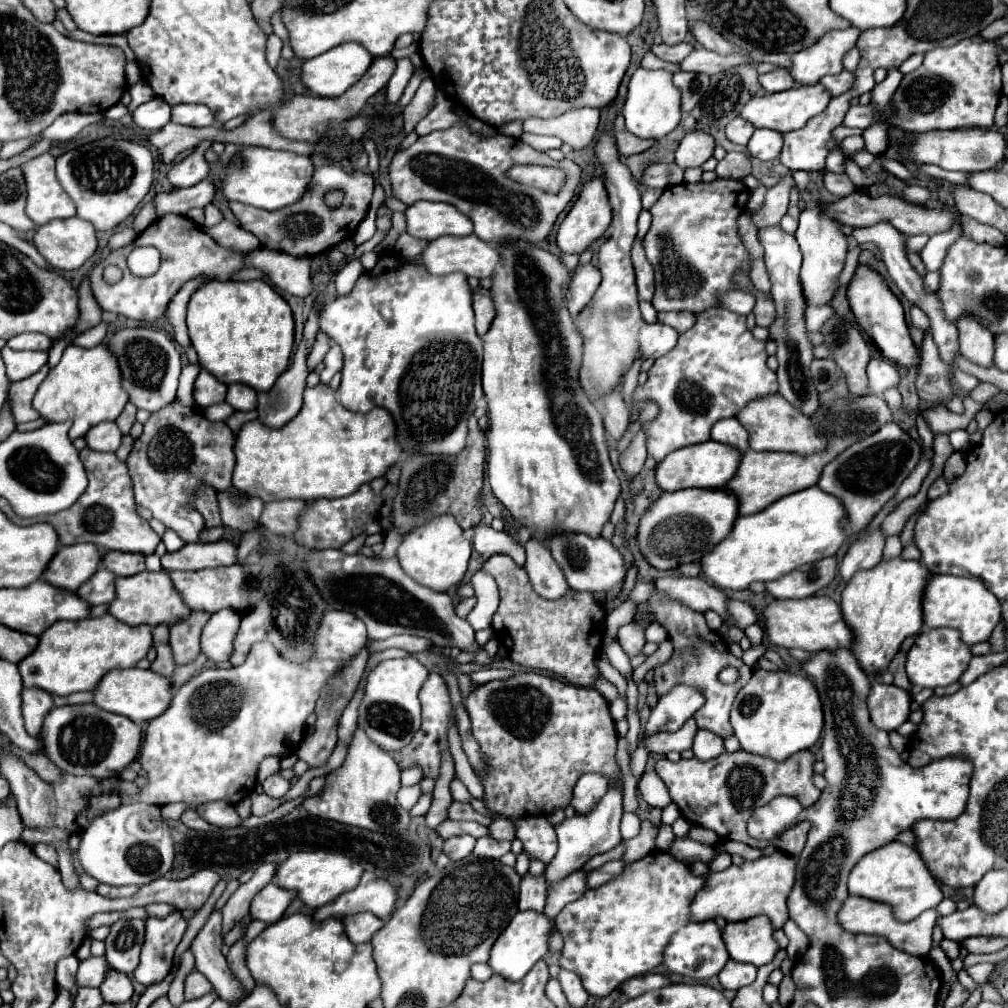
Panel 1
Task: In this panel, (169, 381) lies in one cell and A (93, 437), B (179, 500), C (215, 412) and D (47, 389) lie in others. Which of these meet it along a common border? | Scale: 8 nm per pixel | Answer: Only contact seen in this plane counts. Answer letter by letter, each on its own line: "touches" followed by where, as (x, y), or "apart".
A: apart
B: touches (163, 407)
C: apart
D: touches (119, 371)

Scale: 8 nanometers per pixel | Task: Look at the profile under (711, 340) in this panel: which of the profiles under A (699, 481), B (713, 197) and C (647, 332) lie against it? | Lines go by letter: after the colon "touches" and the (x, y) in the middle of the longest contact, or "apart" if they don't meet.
A: touches (681, 447)
B: touches (708, 309)
C: touches (670, 350)

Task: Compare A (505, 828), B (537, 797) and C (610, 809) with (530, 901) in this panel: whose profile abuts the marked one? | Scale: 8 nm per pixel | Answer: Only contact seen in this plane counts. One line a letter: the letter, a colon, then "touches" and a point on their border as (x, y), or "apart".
A: apart
B: apart
C: touches (545, 881)

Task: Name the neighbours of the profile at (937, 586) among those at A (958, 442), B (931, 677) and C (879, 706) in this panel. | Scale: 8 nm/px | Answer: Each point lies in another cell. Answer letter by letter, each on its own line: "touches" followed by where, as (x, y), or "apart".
A: apart
B: touches (951, 628)
C: apart

